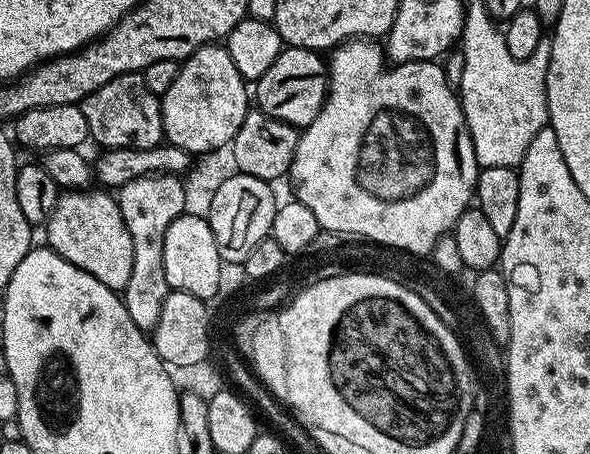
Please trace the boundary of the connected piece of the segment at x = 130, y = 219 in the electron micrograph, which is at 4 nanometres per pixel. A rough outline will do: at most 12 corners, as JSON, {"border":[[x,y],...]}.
{"border":[[148,174],[115,194],[131,232],[127,316],[155,328],[169,295],[163,240],[184,181]]}

